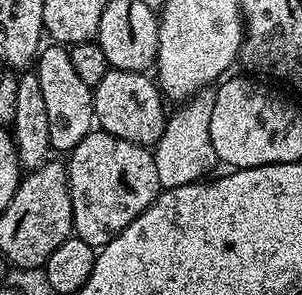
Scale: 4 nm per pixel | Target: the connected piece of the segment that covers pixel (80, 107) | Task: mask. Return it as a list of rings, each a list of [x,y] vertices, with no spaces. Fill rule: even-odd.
[[[48,45],[41,50],[35,64],[34,73],[38,81],[42,81],[42,98],[46,101],[46,113],[50,120],[50,143],[53,152],[71,153],[93,130],[94,116],[92,113],[93,88],[88,87],[74,70],[74,64],[68,56],[69,48],[64,45]]]

